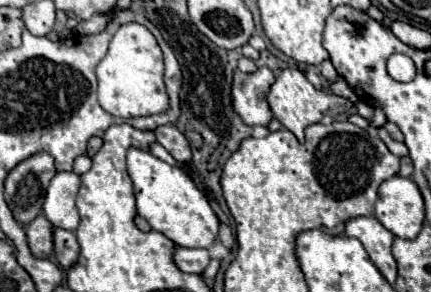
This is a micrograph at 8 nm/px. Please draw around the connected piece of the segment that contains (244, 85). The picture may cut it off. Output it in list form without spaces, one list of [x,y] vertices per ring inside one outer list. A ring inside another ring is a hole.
[[[259,67],[255,73],[241,73],[239,69],[233,71],[231,105],[245,125],[267,125],[273,119],[267,105],[267,91],[273,81],[275,75],[267,67]]]

